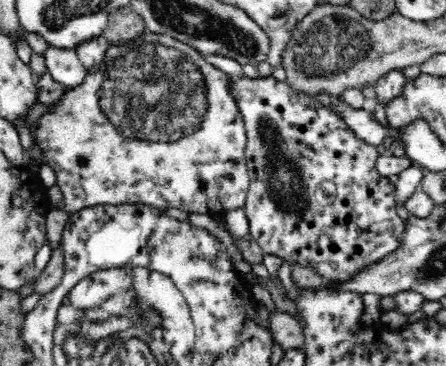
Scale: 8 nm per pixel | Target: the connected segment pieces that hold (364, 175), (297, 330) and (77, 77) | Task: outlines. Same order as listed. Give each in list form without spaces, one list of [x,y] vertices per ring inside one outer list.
[[[272,75],[258,78],[240,76],[232,79],[230,87],[232,87],[232,93],[234,93],[234,97],[239,103],[238,106],[241,108],[247,132],[245,161],[247,162],[250,182],[243,209],[249,222],[249,234],[259,244],[263,255],[273,255],[281,258],[284,263],[290,263],[291,265],[310,266],[310,268],[316,270],[316,274],[320,274],[325,283],[344,284],[344,282],[354,280],[360,272],[364,272],[366,268],[380,262],[382,258],[396,253],[403,246],[402,234],[406,232],[406,223],[398,216],[396,210],[394,185],[390,184],[388,177],[383,177],[376,168],[375,164],[379,152],[375,146],[360,140],[342,119],[336,117],[336,113],[318,105],[308,93],[292,89],[292,85],[286,80],[278,81]]]
[[[274,308],[269,313],[268,322],[275,344],[283,349],[303,347],[303,330],[292,313]]]
[[[48,47],[43,56],[48,72],[56,81],[67,87],[75,87],[84,82],[88,71],[74,49]]]

